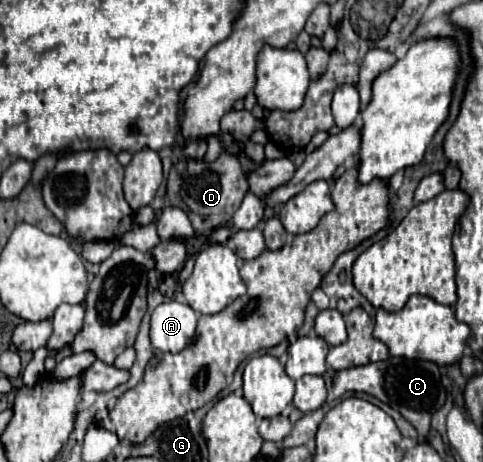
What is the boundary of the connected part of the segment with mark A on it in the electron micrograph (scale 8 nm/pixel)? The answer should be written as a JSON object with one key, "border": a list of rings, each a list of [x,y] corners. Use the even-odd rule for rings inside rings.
{"border":[[[175,299],[163,301],[151,315],[151,345],[159,351],[179,353],[195,335],[197,313]]]}

